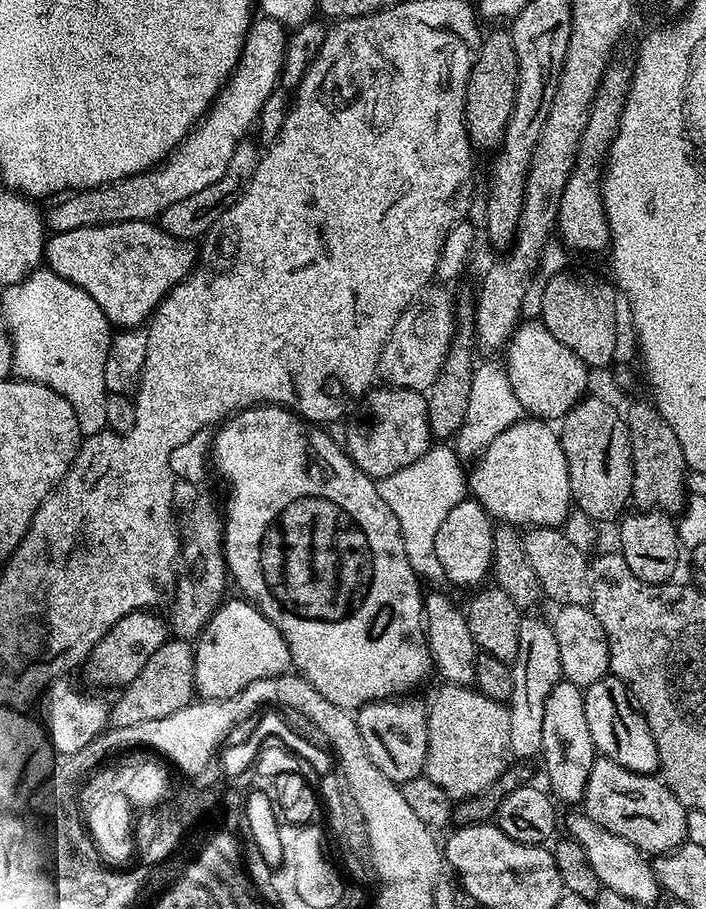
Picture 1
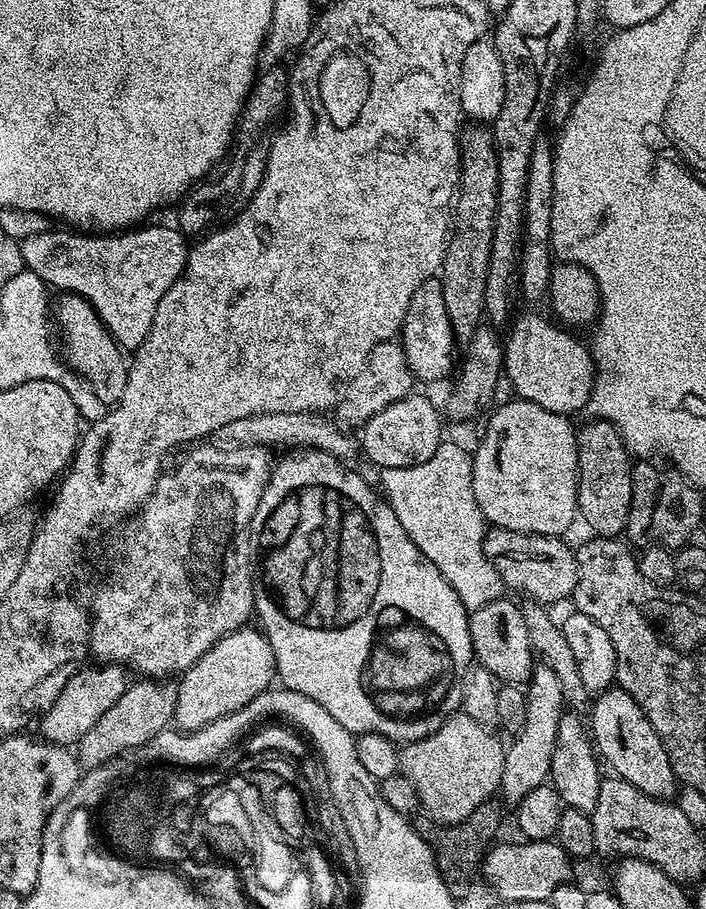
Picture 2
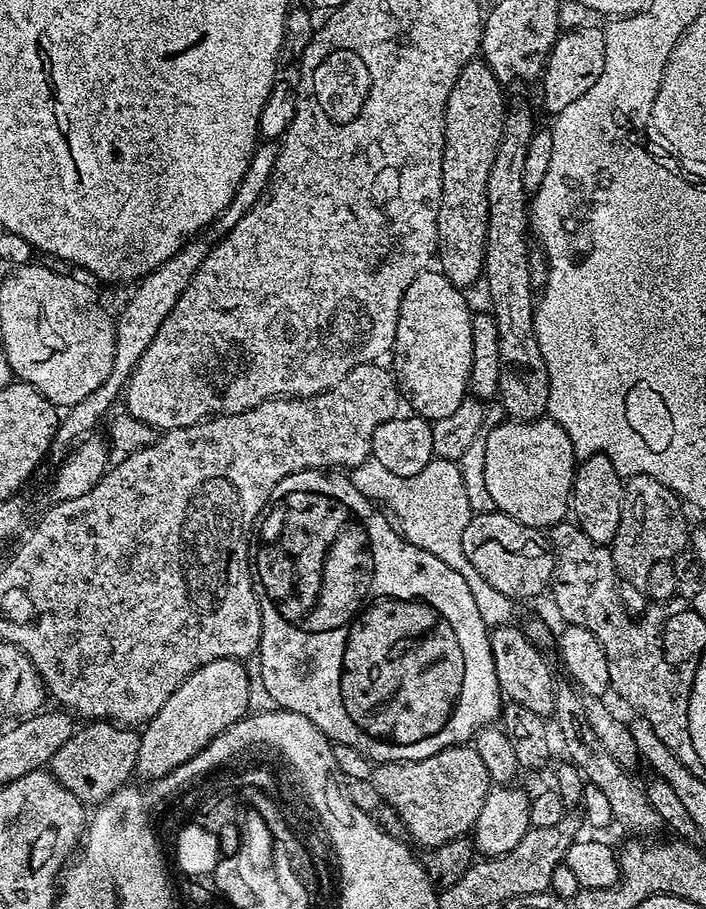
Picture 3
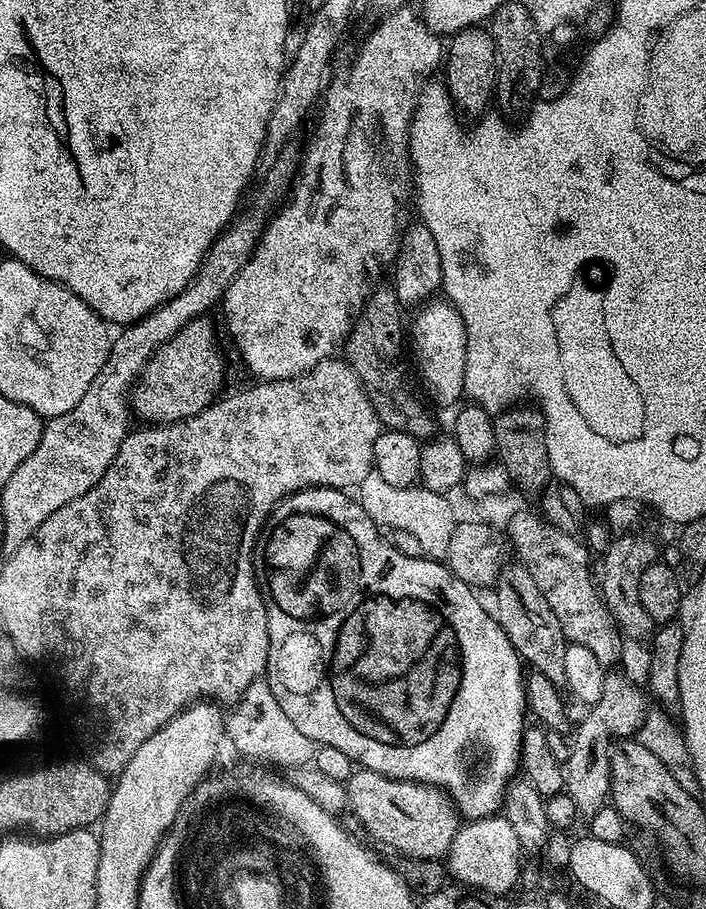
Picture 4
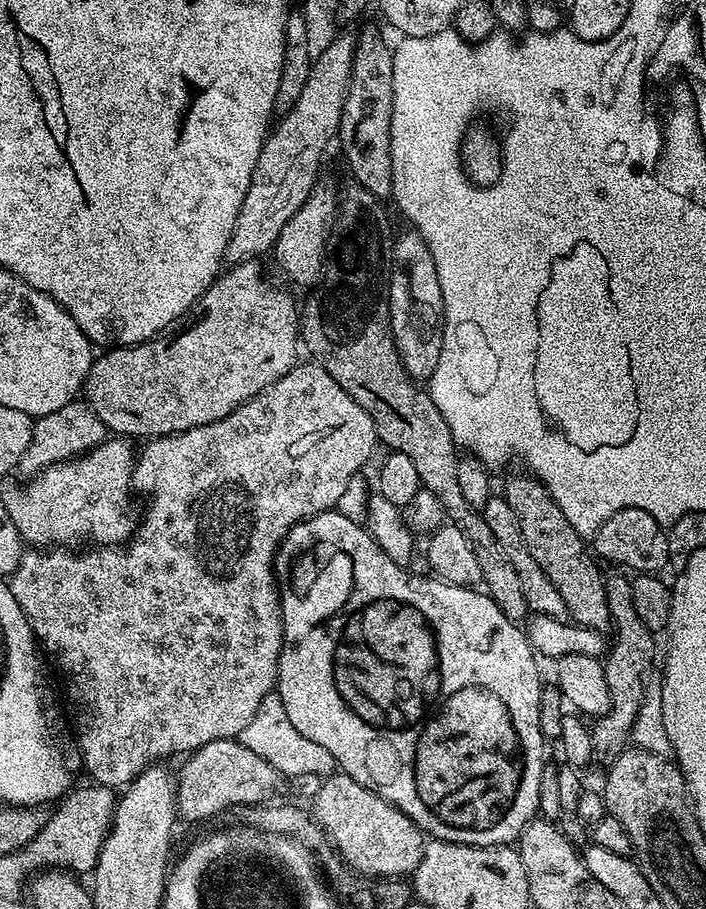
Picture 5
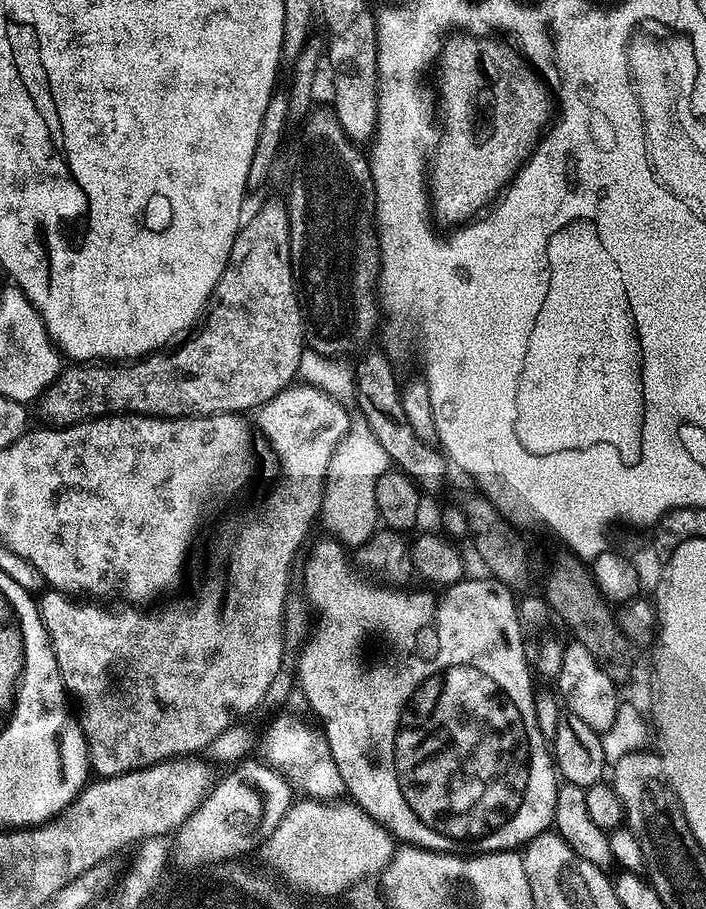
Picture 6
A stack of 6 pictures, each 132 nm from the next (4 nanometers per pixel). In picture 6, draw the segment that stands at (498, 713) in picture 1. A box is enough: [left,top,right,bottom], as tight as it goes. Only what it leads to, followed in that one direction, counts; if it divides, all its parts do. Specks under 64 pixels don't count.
[274,798,398,893]

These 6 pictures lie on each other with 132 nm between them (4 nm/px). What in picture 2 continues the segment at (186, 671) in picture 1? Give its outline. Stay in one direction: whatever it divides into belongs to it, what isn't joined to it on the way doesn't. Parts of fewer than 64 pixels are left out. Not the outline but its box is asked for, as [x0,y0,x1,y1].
[76,678,177,769]

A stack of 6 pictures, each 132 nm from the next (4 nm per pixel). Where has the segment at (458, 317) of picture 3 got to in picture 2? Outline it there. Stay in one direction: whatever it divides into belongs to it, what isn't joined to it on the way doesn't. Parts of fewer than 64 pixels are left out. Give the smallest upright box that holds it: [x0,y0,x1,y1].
[400,277,455,382]

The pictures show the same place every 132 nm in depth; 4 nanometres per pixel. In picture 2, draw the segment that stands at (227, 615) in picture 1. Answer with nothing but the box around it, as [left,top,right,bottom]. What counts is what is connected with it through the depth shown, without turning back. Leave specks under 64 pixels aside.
[173,626,277,732]

